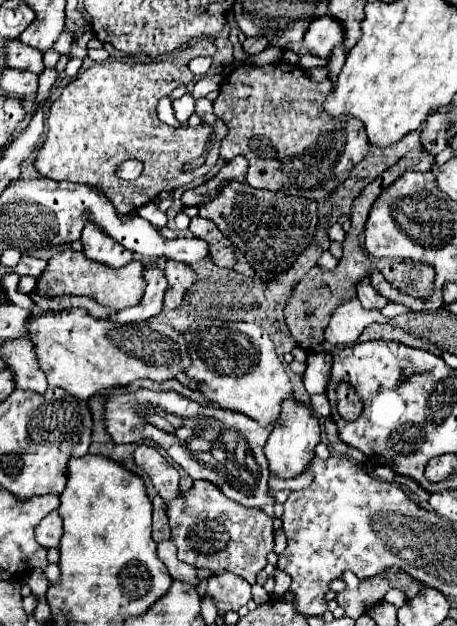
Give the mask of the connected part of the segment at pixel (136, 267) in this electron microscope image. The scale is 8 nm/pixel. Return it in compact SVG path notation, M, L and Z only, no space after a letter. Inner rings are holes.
M67 248L49 258L47 268L39 276L35 290L39 290L41 294L51 294L51 296L63 296L63 294L89 296L101 302L103 306L109 306L113 312L119 312L127 306L135 306L145 294L147 282L143 278L143 272L145 272L145 264L141 260L131 260L123 268L111 268L107 264L87 258L83 252Z

